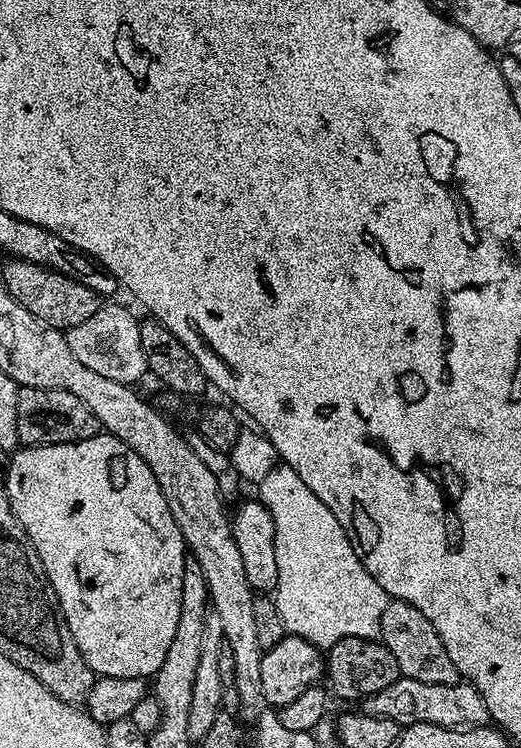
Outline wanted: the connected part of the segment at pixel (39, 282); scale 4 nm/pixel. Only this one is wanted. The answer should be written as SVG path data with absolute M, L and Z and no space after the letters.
M8 258L5 261L2 282L6 290L10 290L12 297L26 306L26 310L30 310L34 318L46 322L46 326L61 330L82 326L82 322L86 322L86 318L90 318L102 306L102 297L90 290L90 286L74 278L63 276L51 268L43 268L40 264L32 264L28 260Z

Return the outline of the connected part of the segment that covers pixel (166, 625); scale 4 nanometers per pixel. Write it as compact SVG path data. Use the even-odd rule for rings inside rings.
M101 434L91 436L69 444L38 444L21 446L11 453L8 464L8 477L3 477L8 497L12 503L12 512L24 527L24 533L34 546L38 558L44 567L44 574L56 591L56 600L60 604L60 615L68 624L70 634L76 640L82 658L97 677L113 676L114 678L152 678L162 666L162 658L166 658L166 650L170 650L170 642L174 638L174 630L178 626L178 614L182 606L182 578L186 545L182 538L182 530L178 530L178 522L174 522L174 514L170 514L170 506L166 506L166 498L154 478L150 474L150 466L126 446L117 436Z

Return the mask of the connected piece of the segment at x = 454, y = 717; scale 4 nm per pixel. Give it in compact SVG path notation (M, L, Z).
M401 678L386 686L386 690L376 696L369 696L363 701L362 708L370 716L385 716L401 726L437 724L443 728L463 730L469 726L487 725L490 720L486 702L482 702L482 694L478 694L476 687L467 682L438 686Z

